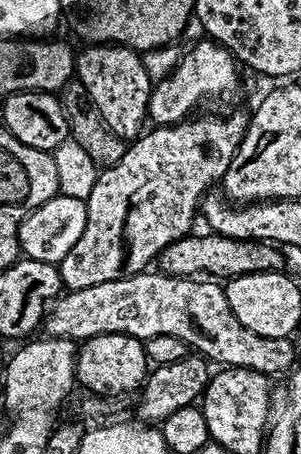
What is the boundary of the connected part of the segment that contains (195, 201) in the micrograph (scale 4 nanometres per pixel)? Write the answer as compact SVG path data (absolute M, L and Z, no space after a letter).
M248 112L233 113L230 117L225 118L201 117L198 121L186 119L178 121L175 125L159 125L142 132L140 136L126 148L123 159L119 159L119 163L102 168L100 172L98 172L97 182L94 187L92 187L89 197L84 200L85 206L87 207L87 227L83 227L83 235L79 235L75 247L71 247L71 251L67 251L65 258L59 262L62 286L64 286L66 290L72 291L74 289L82 289L83 287L95 287L99 283L111 283L115 279L123 279L136 273L144 273L152 266L149 265L152 261L154 264L154 262L160 258L162 251L165 250L166 247L178 241L180 237L190 236L192 229L189 228L192 227L193 220L198 220L199 210L205 194L216 186L213 185L216 181L218 184L218 182L224 178L226 171L229 170L231 163L235 159L237 148L239 148L241 141L245 138L245 131L249 127L249 118L250 114Z

